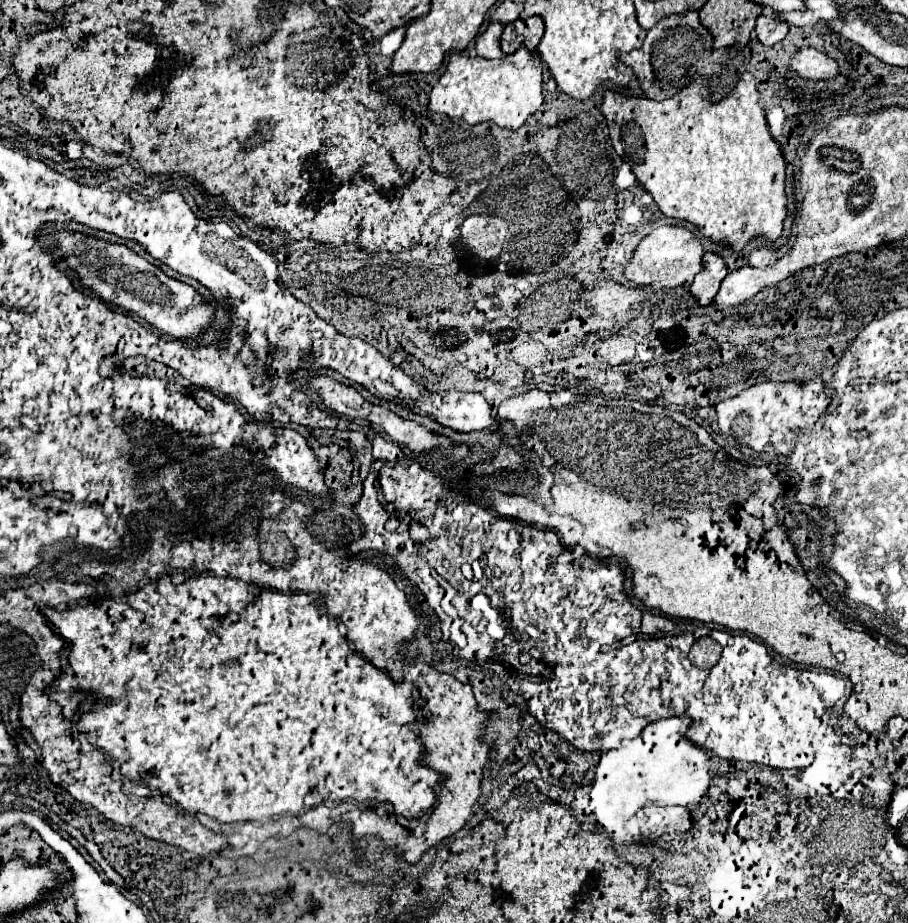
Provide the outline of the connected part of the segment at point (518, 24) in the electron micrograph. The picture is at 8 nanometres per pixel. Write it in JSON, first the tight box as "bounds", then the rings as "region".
{"bounds":[502,16,544,54],"region":[[[530,16],[526,20],[514,20],[504,26],[502,32],[502,52],[512,54],[520,44],[526,44],[530,52],[536,50],[540,38],[544,34],[544,22],[540,16]]]}

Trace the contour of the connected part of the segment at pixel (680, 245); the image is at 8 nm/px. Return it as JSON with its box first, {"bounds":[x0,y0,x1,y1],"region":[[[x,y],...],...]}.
{"bounds":[624,226,702,292],"region":[[[658,226],[638,244],[624,274],[638,286],[650,286],[654,292],[662,292],[694,280],[696,272],[702,268],[702,256],[702,242],[692,230],[684,226]]]}

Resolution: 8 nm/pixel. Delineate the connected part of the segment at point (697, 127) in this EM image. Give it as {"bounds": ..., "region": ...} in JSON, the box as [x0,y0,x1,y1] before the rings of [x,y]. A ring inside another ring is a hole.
{"bounds":[600,74,786,252],"region":[[[736,74],[732,90],[720,100],[714,100],[708,76],[692,76],[684,88],[662,102],[606,90],[600,110],[608,122],[614,150],[630,164],[638,182],[652,194],[664,216],[688,220],[702,236],[710,236],[714,242],[726,242],[736,252],[744,248],[752,236],[762,234],[776,240],[782,234],[786,216],[786,160],[768,130],[752,74]]]}

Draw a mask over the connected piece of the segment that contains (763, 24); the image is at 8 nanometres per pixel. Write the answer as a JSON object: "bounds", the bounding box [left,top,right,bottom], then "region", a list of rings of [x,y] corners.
{"bounds":[756,16,790,46],"region":[[[760,16],[756,20],[756,34],[758,34],[758,40],[766,46],[772,46],[776,42],[780,42],[786,34],[788,34],[790,26],[788,22],[784,20],[778,20],[778,18],[770,18],[770,16]]]}

